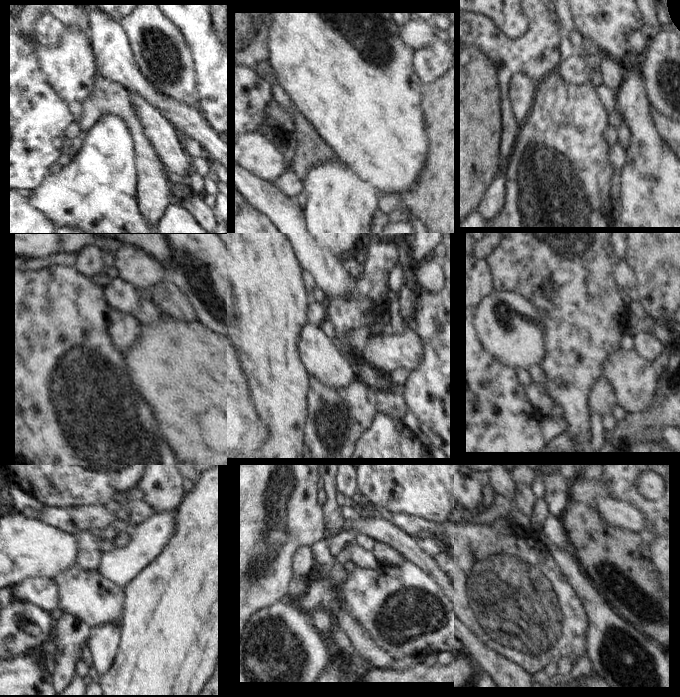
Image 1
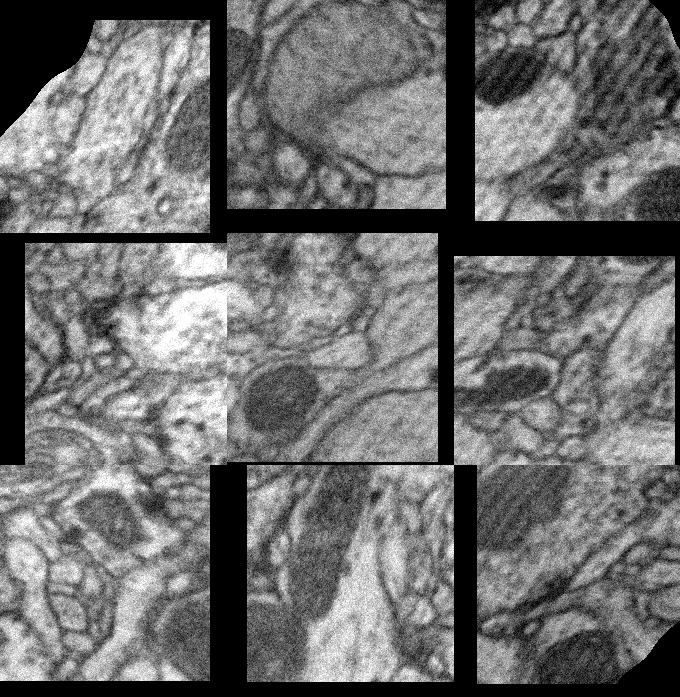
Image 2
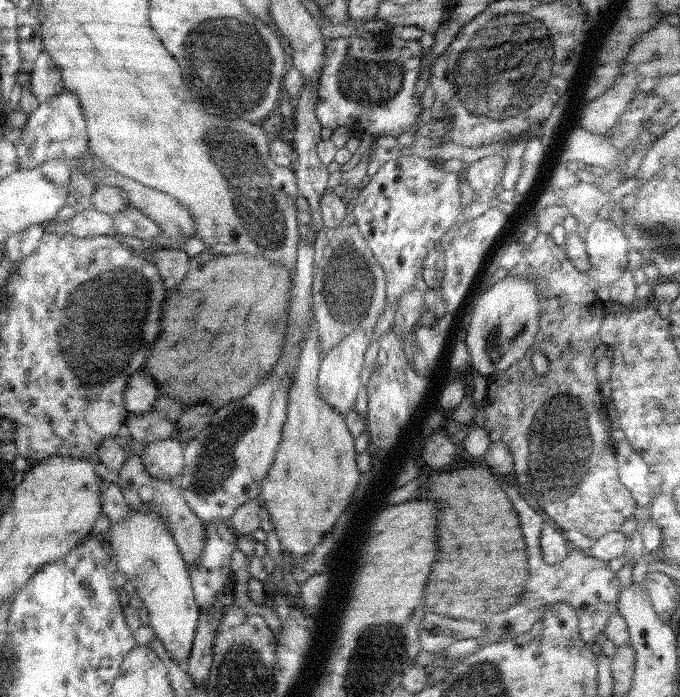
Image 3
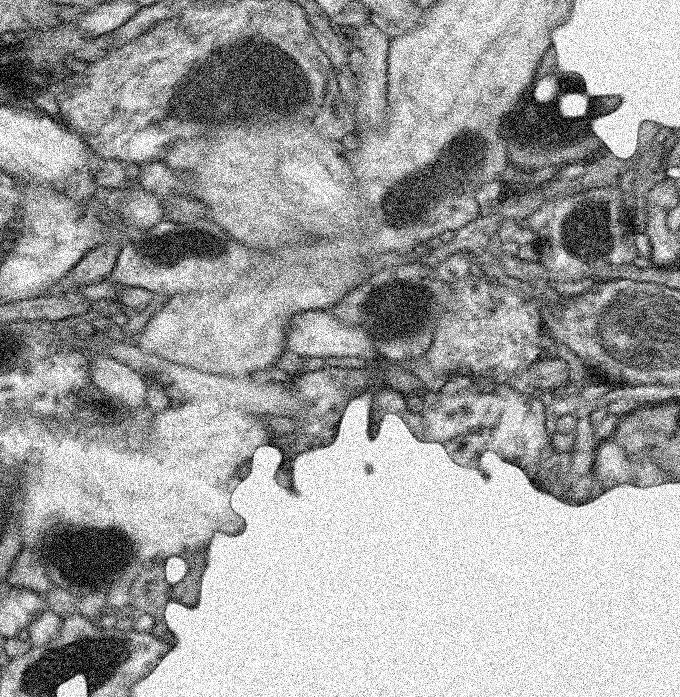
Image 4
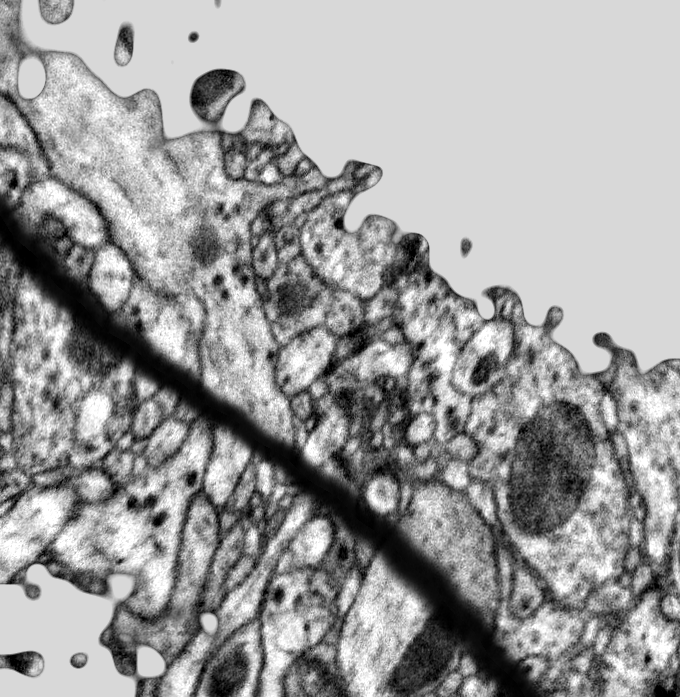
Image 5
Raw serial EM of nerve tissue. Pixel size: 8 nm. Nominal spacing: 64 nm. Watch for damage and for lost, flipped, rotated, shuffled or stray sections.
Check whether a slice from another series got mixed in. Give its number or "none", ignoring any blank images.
none

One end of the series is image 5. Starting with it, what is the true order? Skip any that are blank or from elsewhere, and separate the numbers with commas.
5, 1, 4, 3, 2

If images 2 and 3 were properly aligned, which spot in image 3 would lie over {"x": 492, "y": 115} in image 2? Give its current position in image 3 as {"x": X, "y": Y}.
{"x": 363, "y": 615}

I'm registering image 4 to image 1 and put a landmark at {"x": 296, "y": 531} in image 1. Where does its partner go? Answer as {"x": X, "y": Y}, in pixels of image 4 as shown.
{"x": 456, "y": 198}

